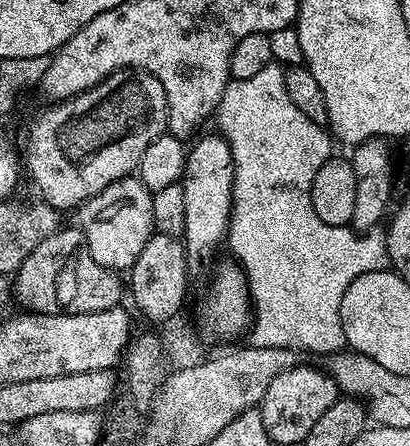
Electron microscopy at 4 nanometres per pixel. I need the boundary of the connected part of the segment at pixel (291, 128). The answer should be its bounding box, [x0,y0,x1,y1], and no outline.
[218,61,391,357]

